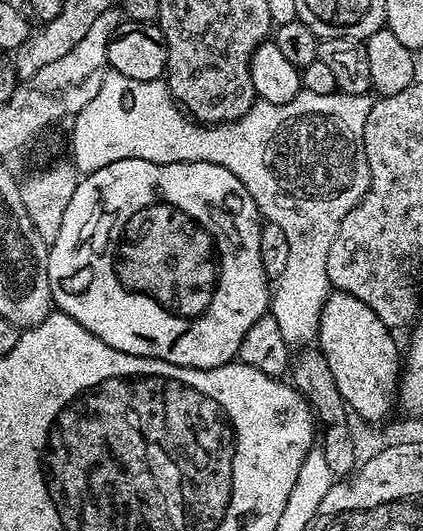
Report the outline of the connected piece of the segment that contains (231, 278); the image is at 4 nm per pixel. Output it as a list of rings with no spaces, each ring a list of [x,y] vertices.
[[[145,159],[114,161],[94,173],[83,176],[77,182],[74,197],[70,197],[70,205],[66,205],[66,213],[62,217],[62,229],[58,229],[58,237],[48,247],[48,276],[50,277],[50,293],[53,304],[70,317],[74,317],[74,321],[83,325],[90,334],[97,335],[106,345],[110,345],[127,355],[141,355],[147,359],[155,359],[161,363],[173,363],[179,367],[220,367],[224,363],[231,363],[239,356],[240,342],[242,337],[246,337],[246,331],[250,329],[250,325],[254,325],[254,321],[258,321],[270,311],[270,280],[262,265],[261,226],[262,216],[256,207],[254,197],[250,197],[250,193],[242,185],[242,181],[238,177],[234,177],[234,173],[230,173],[230,169],[226,169],[222,165],[214,165],[213,163],[151,163]]]

